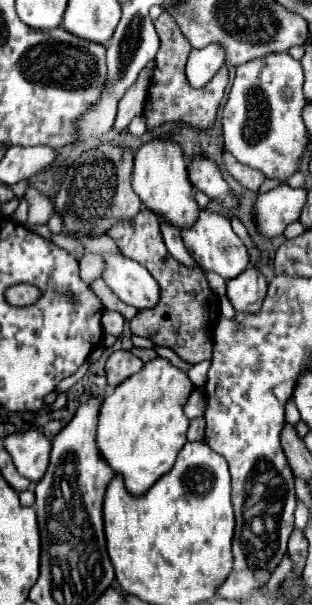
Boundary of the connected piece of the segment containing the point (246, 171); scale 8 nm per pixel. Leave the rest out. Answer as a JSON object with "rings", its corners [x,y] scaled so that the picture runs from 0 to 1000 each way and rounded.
{"rings":[[[712,245],[712,261],[718,261],[718,271],[724,271],[724,281],[788,311],[801,314],[827,314],[833,304],[853,298],[840,291],[840,284],[814,281],[814,278],[795,278],[782,271],[769,271],[763,264],[750,264],[750,258],[737,258],[737,251],[724,251],[724,245]]]}

